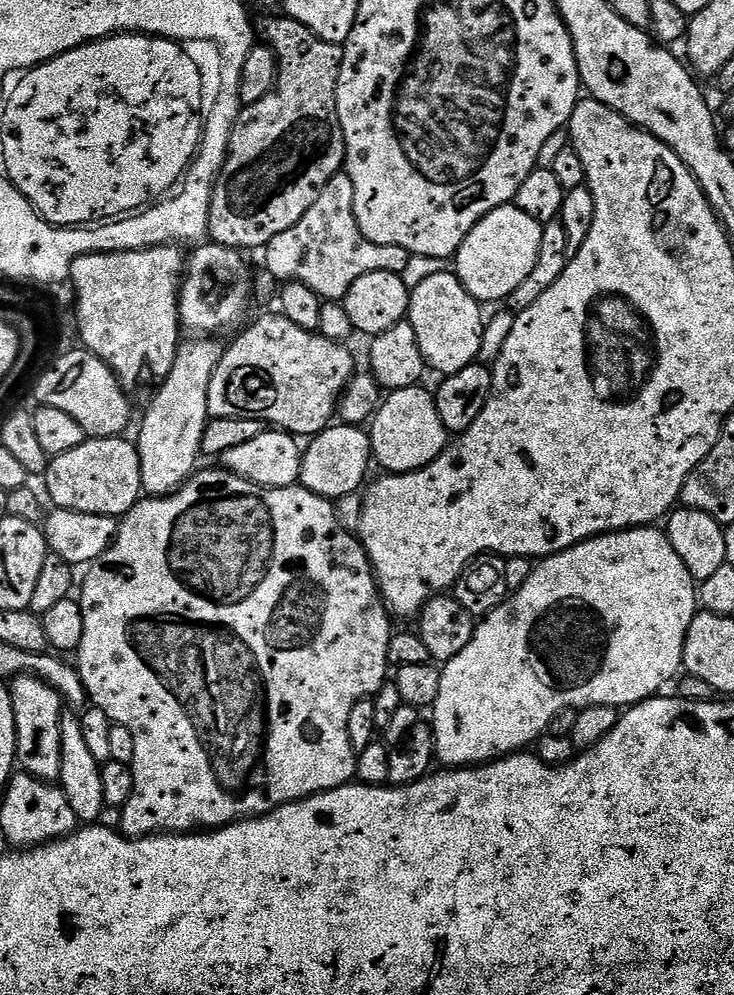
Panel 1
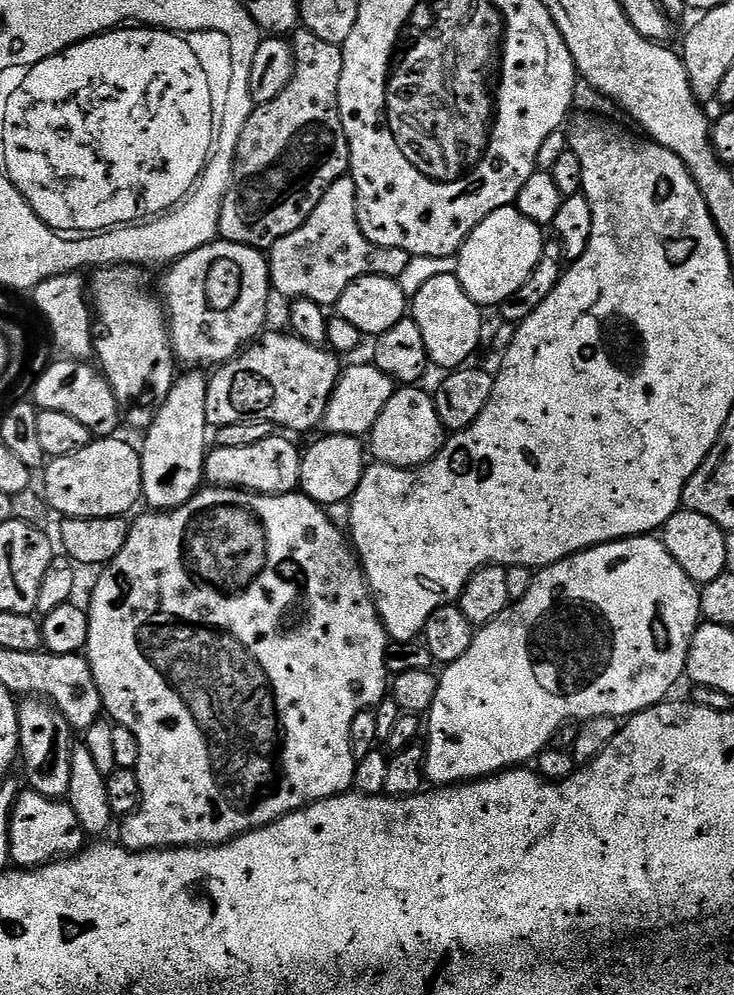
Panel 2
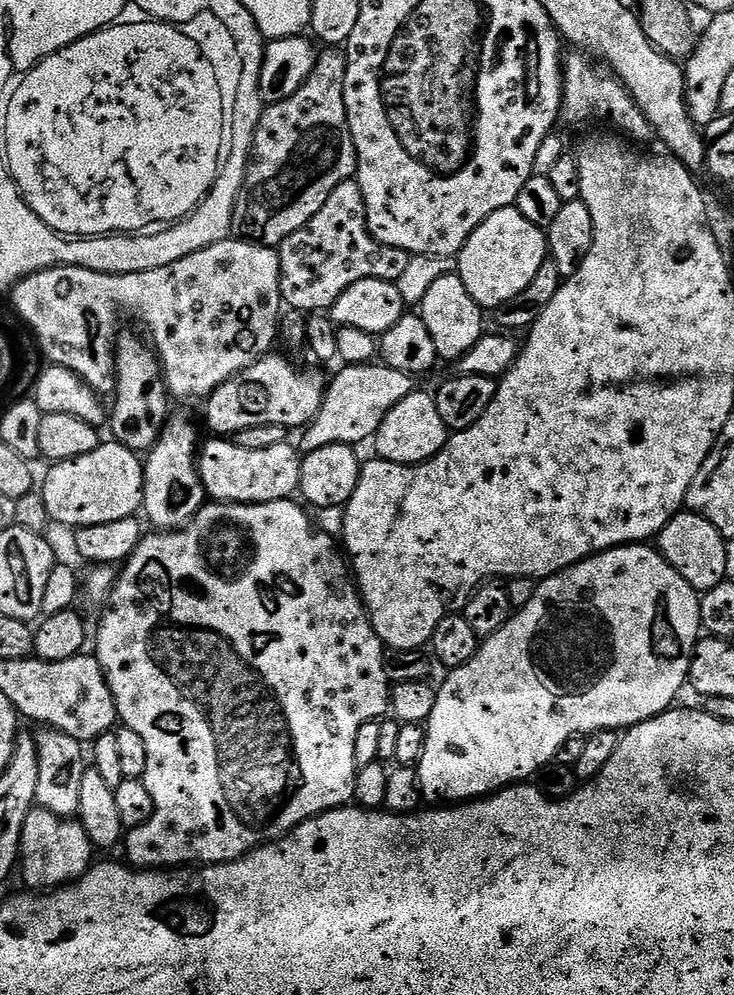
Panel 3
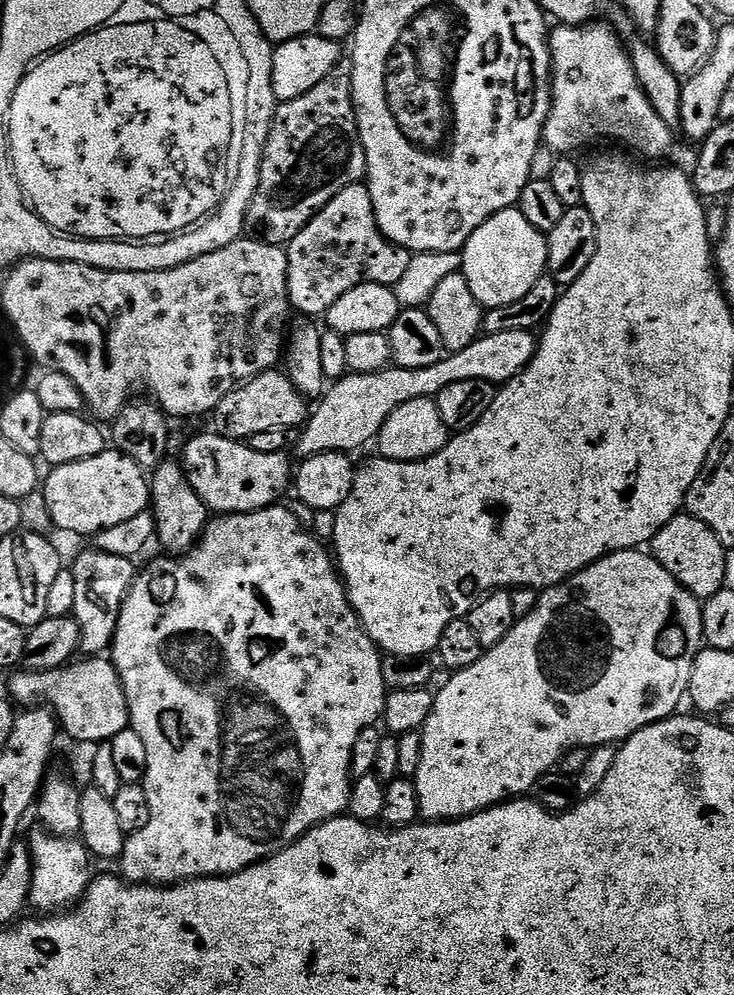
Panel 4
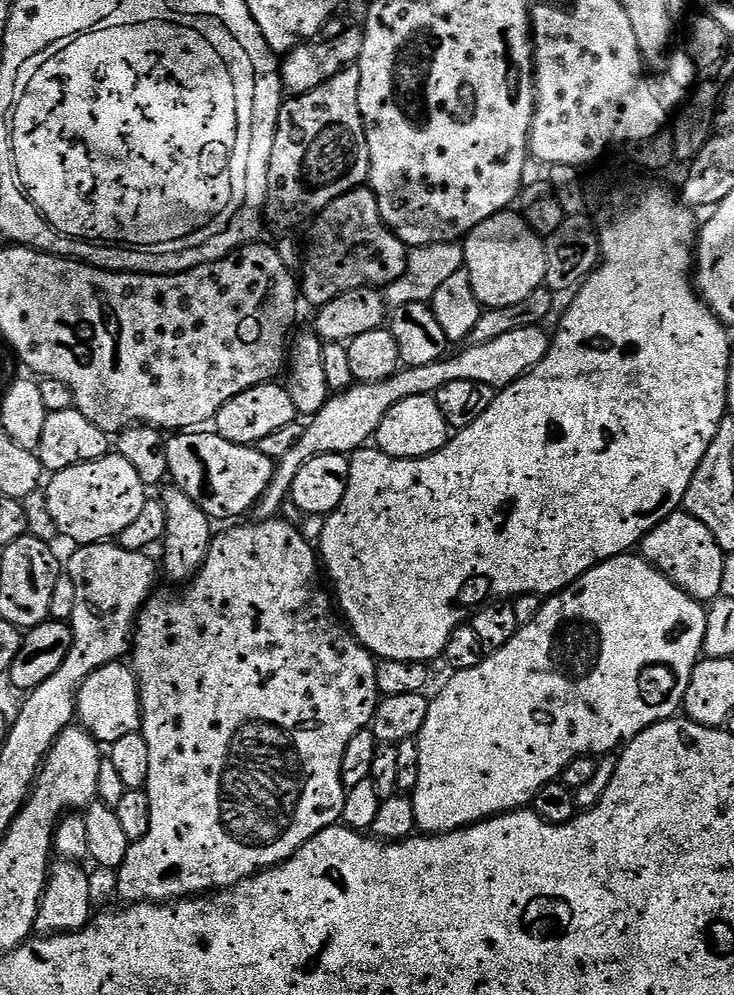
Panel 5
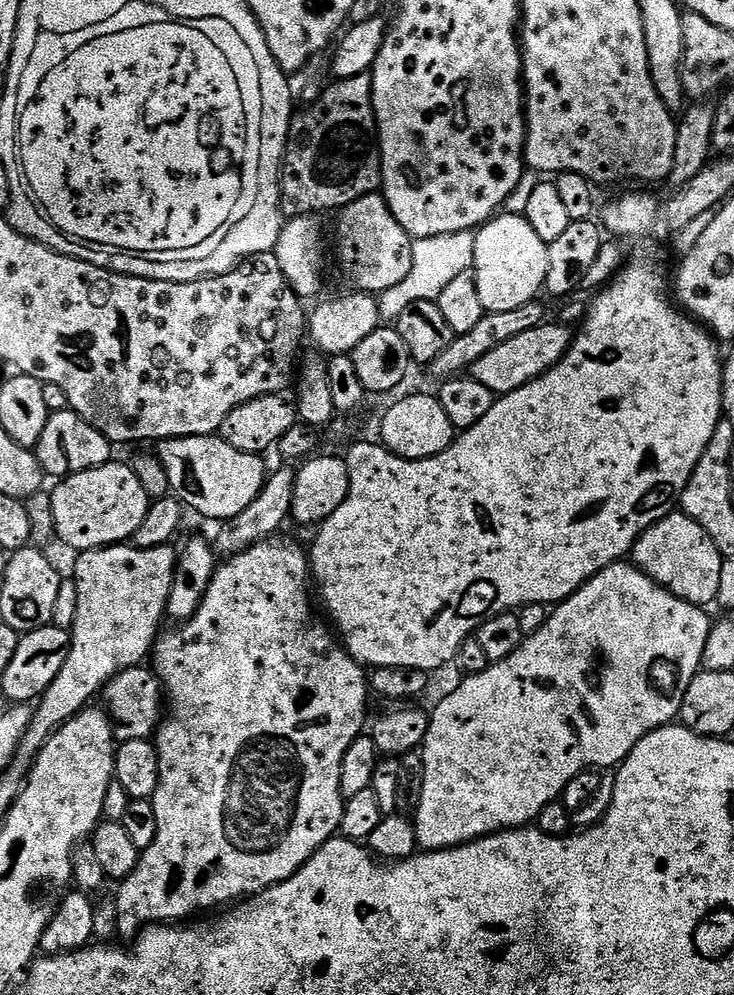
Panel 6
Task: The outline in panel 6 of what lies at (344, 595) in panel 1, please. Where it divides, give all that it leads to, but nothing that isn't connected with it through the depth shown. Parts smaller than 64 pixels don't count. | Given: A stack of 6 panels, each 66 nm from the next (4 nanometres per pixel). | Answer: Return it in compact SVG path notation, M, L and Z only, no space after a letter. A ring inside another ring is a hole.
M277 534L269 536L267 540L260 540L254 546L245 548L242 552L229 555L228 560L219 565L216 569L210 586L206 590L206 594L202 598L202 602L198 606L198 610L190 617L190 619L183 621L173 632L165 631L163 635L156 640L154 644L154 651L150 656L150 664L159 678L162 685L163 695L166 697L166 704L172 707L172 716L165 715L159 728L154 733L154 743L158 750L158 786L156 793L151 798L154 806L154 815L158 818L158 834L154 838L152 845L143 849L140 854L140 860L134 866L134 870L125 878L119 881L116 892L116 928L124 936L129 938L135 937L140 929L149 924L166 924L169 922L184 922L187 916L192 916L195 912L204 912L207 908L219 909L221 906L231 905L233 902L239 901L241 898L251 898L257 892L264 892L270 886L280 884L286 878L290 878L293 874L316 853L327 840L333 839L340 831L340 823L342 822L342 814L344 813L345 798L340 789L340 775L342 774L342 758L346 755L346 750L350 750L350 742L354 742L354 738L362 735L366 728L366 721L368 716L368 696L370 697L370 680L366 675L365 665L361 664L359 660L348 653L348 649L344 647L343 643L334 635L333 629L327 623L316 617L316 612L312 609L312 604L308 601L308 584L310 588L310 556L307 551L304 552L292 540L283 540L283 535Z

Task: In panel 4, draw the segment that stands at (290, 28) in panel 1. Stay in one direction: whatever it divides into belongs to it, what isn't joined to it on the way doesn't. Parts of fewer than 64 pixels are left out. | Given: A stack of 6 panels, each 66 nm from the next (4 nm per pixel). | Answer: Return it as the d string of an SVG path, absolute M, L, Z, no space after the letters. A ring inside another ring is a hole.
M341 62L320 85L314 86L309 93L302 94L294 101L277 103L276 113L268 131L268 141L264 147L264 156L260 160L260 177L256 193L246 217L246 228L257 240L265 240L267 244L287 246L334 198L334 194L342 194L346 186L359 184L365 179L368 167L366 154L362 150L362 142L356 125L356 115L352 112L352 65Z

